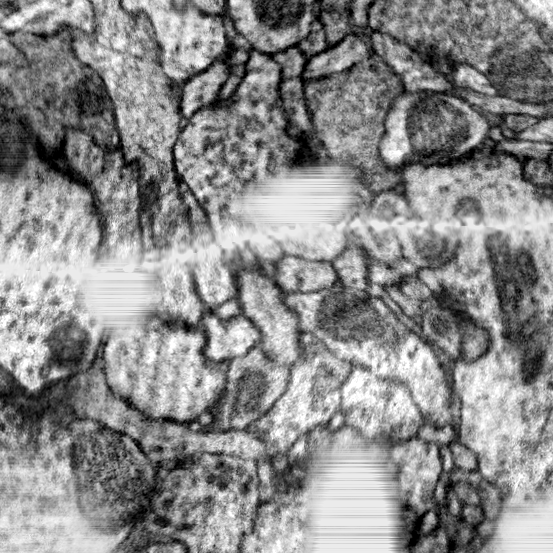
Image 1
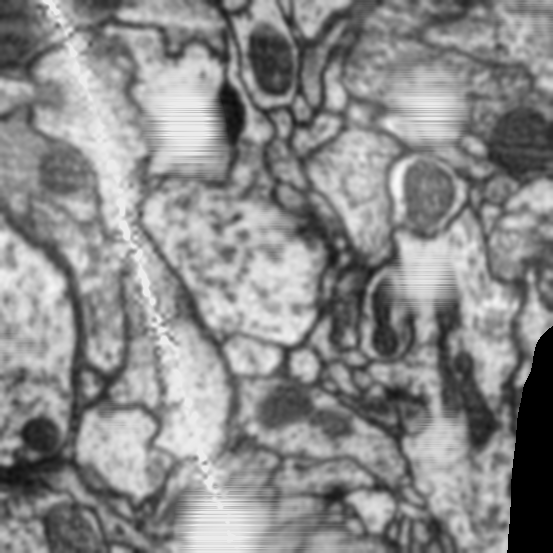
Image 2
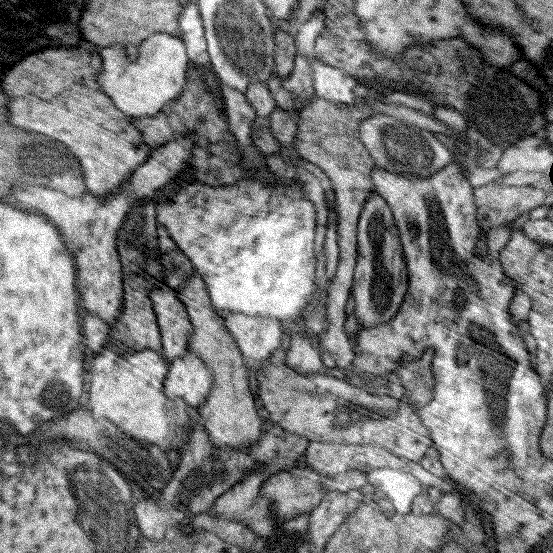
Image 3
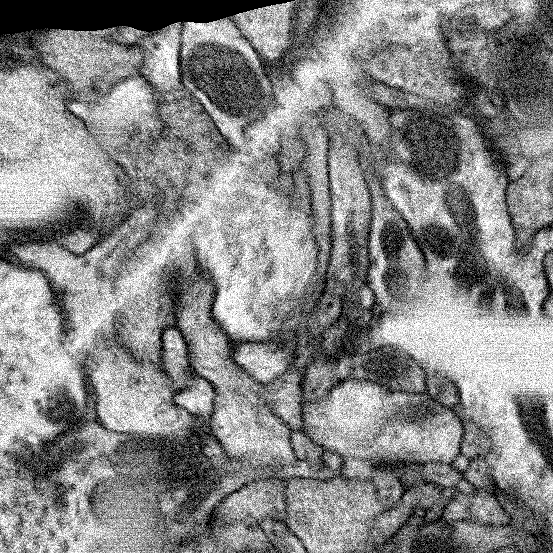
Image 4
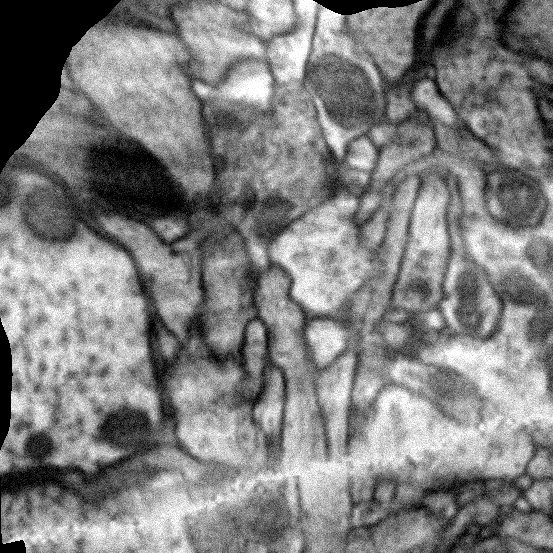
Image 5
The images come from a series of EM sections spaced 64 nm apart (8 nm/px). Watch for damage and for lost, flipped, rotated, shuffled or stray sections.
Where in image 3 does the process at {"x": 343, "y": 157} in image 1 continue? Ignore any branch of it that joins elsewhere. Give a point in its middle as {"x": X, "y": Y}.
{"x": 329, "y": 141}

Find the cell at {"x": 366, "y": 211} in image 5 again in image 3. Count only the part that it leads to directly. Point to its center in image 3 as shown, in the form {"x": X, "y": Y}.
{"x": 283, "y": 123}

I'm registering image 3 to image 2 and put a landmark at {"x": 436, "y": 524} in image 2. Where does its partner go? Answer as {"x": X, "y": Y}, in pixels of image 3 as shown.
{"x": 467, "y": 495}

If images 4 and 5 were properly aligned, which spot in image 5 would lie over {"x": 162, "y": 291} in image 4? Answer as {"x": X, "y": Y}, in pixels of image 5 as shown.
{"x": 242, "y": 292}

